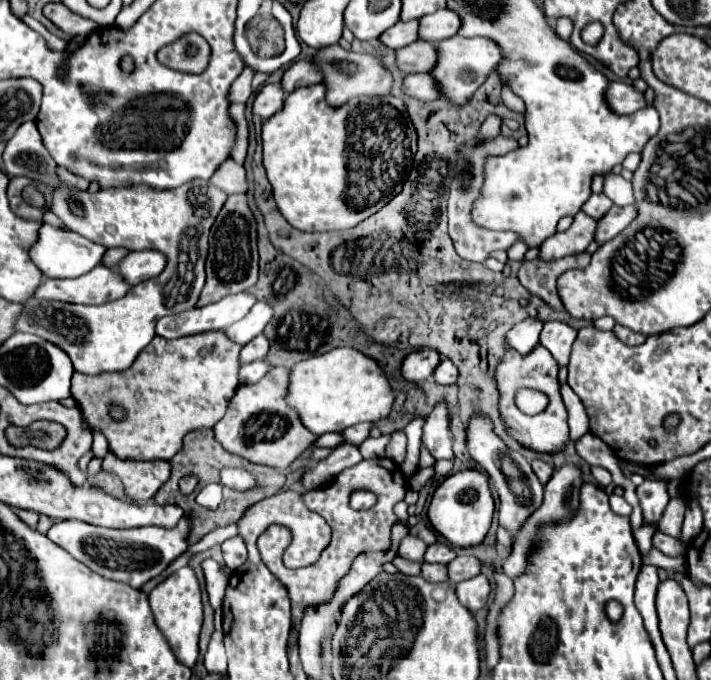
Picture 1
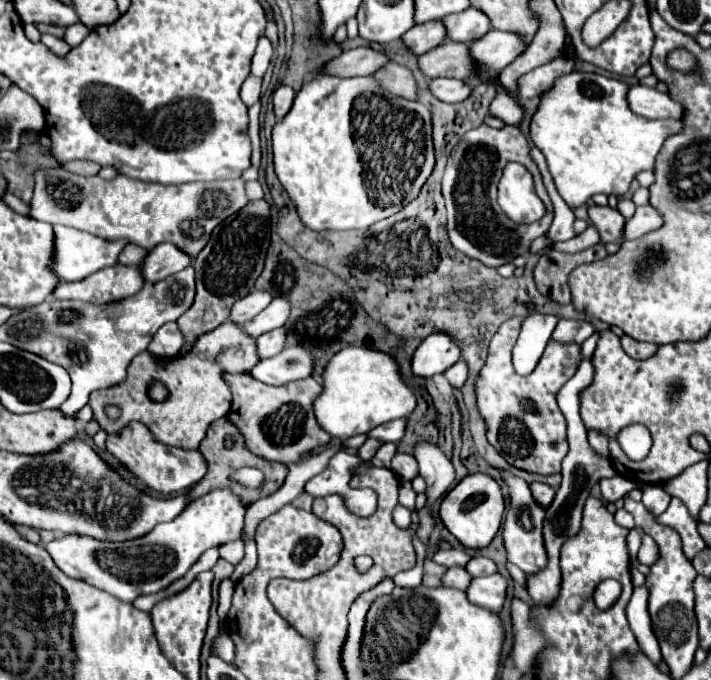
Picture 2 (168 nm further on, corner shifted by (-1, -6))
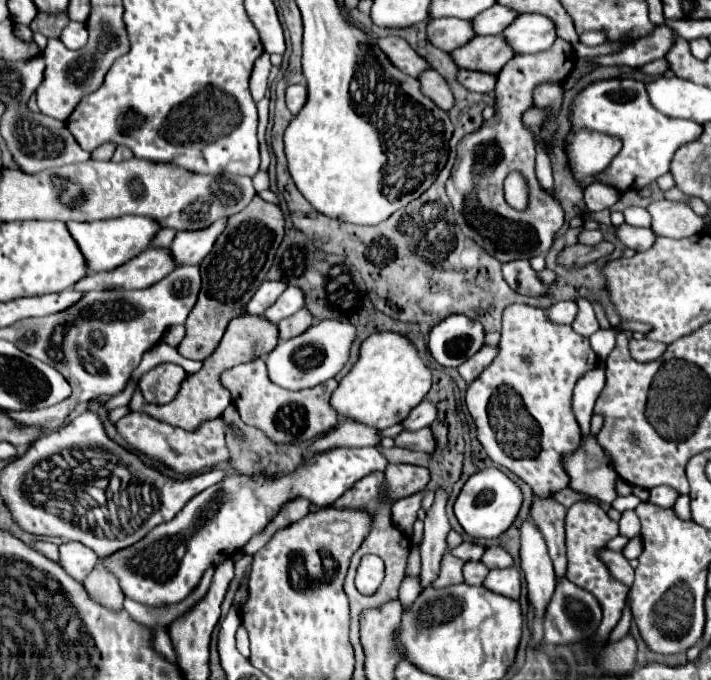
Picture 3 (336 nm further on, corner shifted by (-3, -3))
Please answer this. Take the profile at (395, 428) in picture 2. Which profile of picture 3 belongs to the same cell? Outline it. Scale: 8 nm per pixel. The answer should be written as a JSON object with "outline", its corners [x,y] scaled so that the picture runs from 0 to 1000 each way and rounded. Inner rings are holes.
{"outline":[[[596,588],[563,624],[568,626],[568,632],[582,635],[582,632],[591,632],[591,629],[605,626],[610,618],[613,618],[613,600],[610,600],[610,594],[605,594],[602,588]]]}

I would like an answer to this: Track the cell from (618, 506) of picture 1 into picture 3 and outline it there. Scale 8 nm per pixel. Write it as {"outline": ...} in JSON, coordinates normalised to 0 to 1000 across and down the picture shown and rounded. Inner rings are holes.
{"outline":[[[880,750],[869,771],[872,771],[872,785],[875,788],[892,791],[895,785],[900,785],[900,768],[897,768],[897,759],[895,759],[892,750]]]}

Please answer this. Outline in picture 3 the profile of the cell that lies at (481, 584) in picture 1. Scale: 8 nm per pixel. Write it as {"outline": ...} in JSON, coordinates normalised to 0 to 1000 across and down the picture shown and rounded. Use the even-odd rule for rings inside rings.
{"outline":[[[709,835],[709,838],[689,838],[689,844],[681,853],[681,865],[689,871],[698,871],[703,876],[729,882],[731,876],[731,847],[726,835]]]}

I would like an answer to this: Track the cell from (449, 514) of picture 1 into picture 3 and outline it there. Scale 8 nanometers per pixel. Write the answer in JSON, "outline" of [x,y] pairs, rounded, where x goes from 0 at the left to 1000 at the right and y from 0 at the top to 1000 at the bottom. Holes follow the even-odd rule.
{"outline":[[[684,688],[664,697],[655,712],[650,715],[641,738],[639,756],[653,776],[653,782],[664,791],[698,791],[723,768],[729,750],[734,744],[734,726],[729,715],[706,697],[700,688]]]}

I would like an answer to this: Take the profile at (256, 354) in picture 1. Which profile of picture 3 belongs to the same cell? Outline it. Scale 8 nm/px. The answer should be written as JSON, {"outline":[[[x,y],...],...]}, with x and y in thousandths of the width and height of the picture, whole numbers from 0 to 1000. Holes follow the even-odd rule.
{"outline":[[[425,453],[425,456],[416,459],[414,465],[397,471],[397,474],[391,476],[391,494],[394,494],[394,500],[408,500],[408,497],[425,491],[425,488],[428,488],[430,482],[436,482],[439,476],[442,476],[439,465],[433,465],[433,459],[428,459],[428,453]]]}

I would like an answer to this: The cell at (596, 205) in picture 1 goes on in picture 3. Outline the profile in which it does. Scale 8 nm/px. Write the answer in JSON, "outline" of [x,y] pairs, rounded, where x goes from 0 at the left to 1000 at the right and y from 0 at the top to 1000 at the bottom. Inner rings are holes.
{"outline":[[[886,329],[866,332],[866,347],[880,365],[889,365],[889,368],[897,368],[897,371],[911,368],[923,353],[923,347],[914,335],[895,335],[895,332],[886,332]]]}

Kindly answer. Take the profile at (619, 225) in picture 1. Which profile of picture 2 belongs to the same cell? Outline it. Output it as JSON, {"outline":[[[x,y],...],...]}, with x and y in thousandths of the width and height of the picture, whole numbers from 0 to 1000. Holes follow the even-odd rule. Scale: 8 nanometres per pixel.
{"outline":[[[906,301],[906,304],[895,304],[895,313],[889,322],[880,325],[880,351],[897,351],[914,340],[923,340],[925,334],[934,331],[931,316],[925,316],[925,310],[917,301]]]}

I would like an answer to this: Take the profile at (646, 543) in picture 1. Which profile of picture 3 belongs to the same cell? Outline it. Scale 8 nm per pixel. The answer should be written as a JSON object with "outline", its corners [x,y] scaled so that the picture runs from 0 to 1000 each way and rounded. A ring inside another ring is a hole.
{"outline":[[[954,729],[951,741],[948,741],[948,753],[956,765],[973,765],[970,756],[970,729]]]}

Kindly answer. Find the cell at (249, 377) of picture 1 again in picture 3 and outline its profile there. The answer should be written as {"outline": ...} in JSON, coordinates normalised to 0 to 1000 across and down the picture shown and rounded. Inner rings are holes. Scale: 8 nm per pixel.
{"outline":[[[484,471],[444,474],[428,491],[411,497],[411,500],[391,503],[391,509],[374,524],[377,553],[385,565],[405,571],[405,574],[428,574],[428,571],[453,565],[461,556],[470,556],[484,541],[495,500],[498,500],[495,476],[489,476]]]}

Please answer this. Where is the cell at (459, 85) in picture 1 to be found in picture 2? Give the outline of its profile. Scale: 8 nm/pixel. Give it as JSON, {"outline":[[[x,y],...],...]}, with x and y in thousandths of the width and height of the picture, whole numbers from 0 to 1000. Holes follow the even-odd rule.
{"outline":[[[692,43],[678,57],[661,66],[664,84],[672,93],[678,116],[700,110],[714,93],[740,75],[740,60],[717,46]]]}

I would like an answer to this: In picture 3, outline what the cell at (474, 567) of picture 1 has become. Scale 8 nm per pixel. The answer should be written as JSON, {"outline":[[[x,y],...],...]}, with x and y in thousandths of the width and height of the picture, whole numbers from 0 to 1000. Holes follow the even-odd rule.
{"outline":[[[703,803],[686,806],[686,809],[681,812],[681,818],[678,818],[678,826],[686,829],[689,838],[692,838],[692,835],[714,835],[714,832],[720,832],[717,815],[714,815],[709,806],[703,806]]]}

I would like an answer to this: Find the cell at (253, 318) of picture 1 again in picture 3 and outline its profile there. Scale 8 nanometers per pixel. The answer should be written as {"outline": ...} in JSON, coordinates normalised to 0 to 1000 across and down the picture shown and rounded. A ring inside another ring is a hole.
{"outline":[[[405,421],[397,429],[397,435],[371,459],[371,468],[380,471],[383,476],[391,476],[394,471],[416,462],[425,450],[428,450],[428,432],[419,424]]]}

